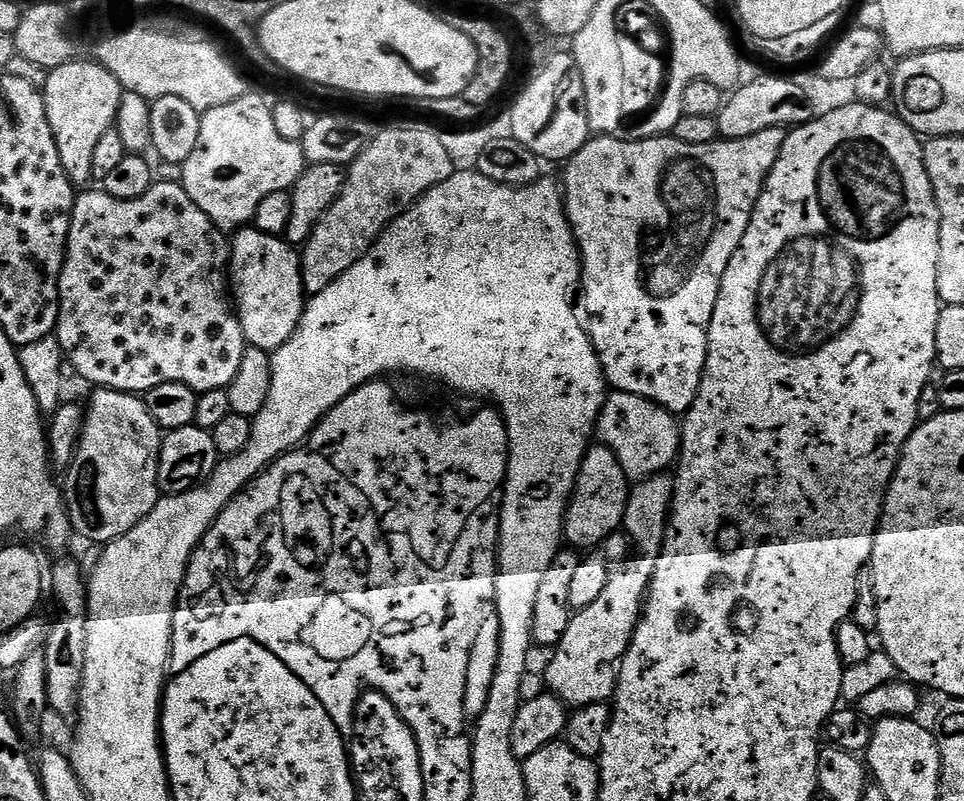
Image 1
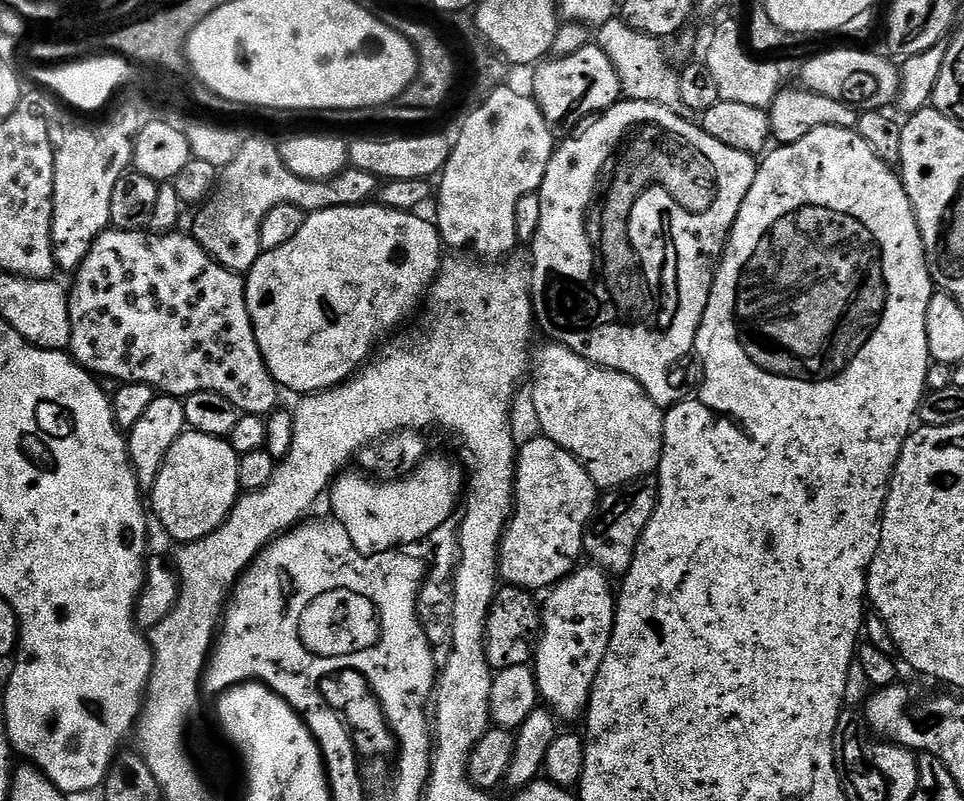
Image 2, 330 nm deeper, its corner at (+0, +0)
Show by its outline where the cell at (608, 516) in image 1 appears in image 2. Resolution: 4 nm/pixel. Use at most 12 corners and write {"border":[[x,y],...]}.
{"border":[[543,434],[520,446],[499,579],[548,590],[581,563],[598,489]]}

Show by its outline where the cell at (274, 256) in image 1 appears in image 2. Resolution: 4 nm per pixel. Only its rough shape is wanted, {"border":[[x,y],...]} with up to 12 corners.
{"border":[[379,202],[307,213],[244,293],[277,385],[369,363],[442,267]]}

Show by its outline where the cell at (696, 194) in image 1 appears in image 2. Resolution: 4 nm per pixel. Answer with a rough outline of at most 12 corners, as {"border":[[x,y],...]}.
{"border":[[621,99],[553,151],[549,341],[684,372],[757,157]]}

